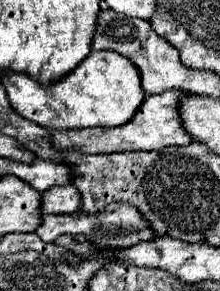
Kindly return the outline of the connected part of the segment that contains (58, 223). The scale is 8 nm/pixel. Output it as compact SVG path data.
M114 202L98 214L84 214L82 210L78 210L74 214L44 214L42 224L34 232L44 242L54 242L62 234L74 234L74 236L84 234L86 240L96 248L126 248L126 246L134 246L142 240L154 238L154 232L150 230L148 222L142 218L138 208L134 208L132 204L126 204L126 202Z

